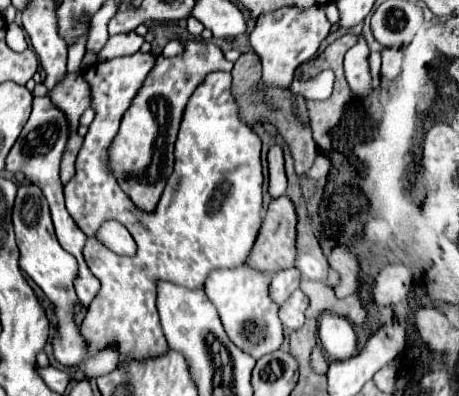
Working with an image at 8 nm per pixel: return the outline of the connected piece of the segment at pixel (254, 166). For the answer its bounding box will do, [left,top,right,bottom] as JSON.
[63,51,261,365]

